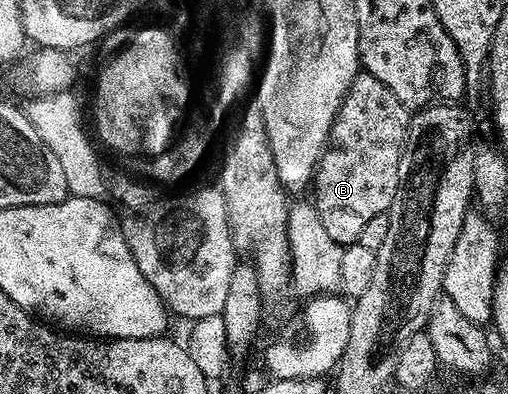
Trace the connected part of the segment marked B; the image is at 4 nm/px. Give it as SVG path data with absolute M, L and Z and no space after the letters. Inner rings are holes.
M366 72L357 75L337 112L330 145L319 158L313 179L316 211L329 236L342 247L358 243L366 222L390 211L399 187L399 165L410 124L407 106L377 76Z

